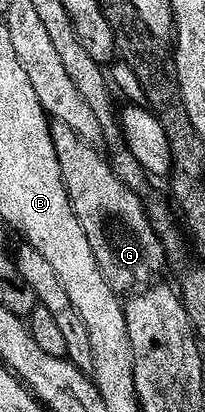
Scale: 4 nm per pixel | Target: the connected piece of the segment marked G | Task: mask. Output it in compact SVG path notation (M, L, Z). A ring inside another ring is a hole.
M55 120L50 125L50 133L70 205L111 288L119 294L126 294L157 281L162 267L168 264L168 257L146 213L146 204L138 197L141 195L119 180L109 159L105 155L102 157L95 145L84 142L76 130Z

